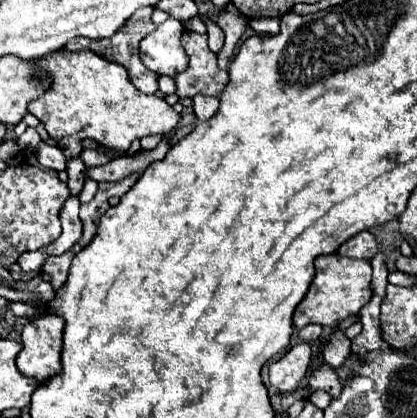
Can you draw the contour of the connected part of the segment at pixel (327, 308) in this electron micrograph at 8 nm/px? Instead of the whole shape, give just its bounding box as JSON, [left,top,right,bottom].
[293,254,371,328]

